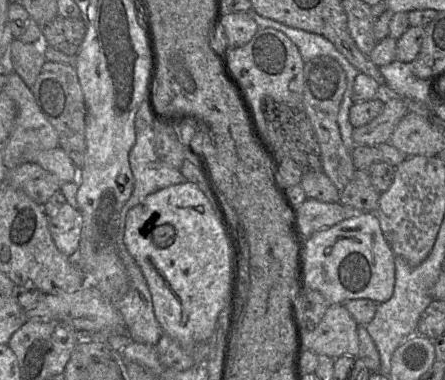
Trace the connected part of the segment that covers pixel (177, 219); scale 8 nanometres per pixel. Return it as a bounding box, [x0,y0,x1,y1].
[124,183,231,347]

